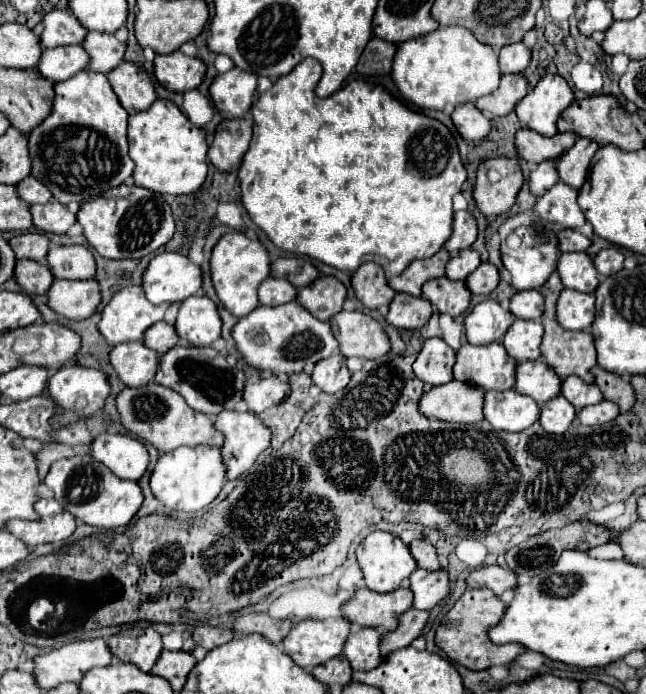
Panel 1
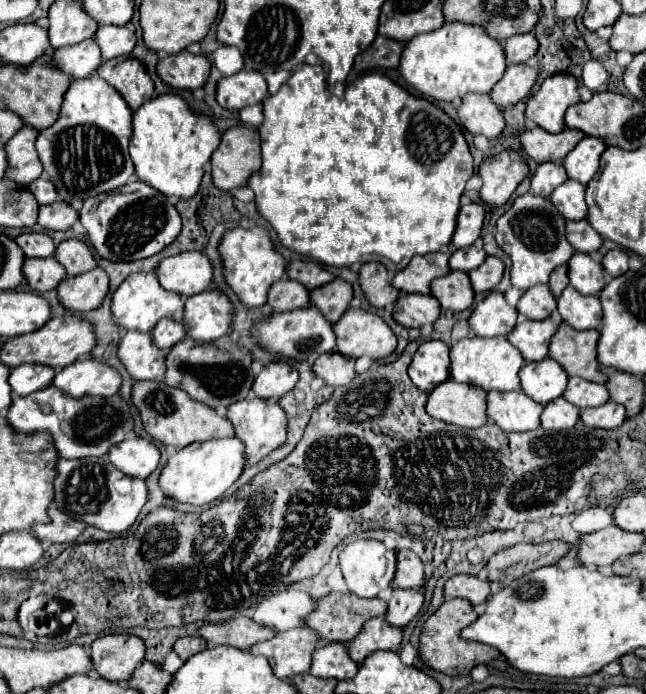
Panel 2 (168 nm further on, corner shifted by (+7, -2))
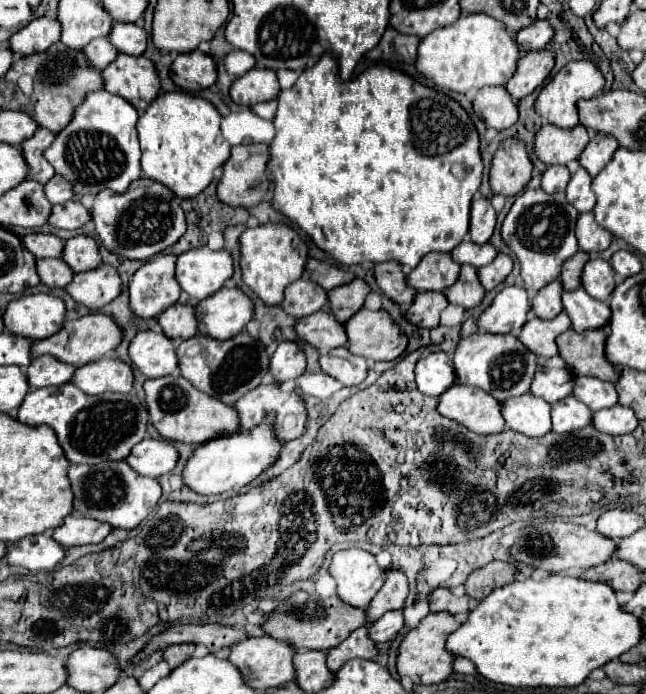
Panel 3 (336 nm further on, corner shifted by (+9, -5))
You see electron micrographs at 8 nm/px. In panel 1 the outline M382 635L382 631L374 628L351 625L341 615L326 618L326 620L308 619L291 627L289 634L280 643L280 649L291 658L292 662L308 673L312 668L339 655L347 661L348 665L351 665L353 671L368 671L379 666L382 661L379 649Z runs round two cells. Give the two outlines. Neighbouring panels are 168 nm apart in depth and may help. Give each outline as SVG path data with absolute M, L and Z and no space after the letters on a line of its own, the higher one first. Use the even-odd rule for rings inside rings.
M341 615L326 620L303 620L291 627L280 643L280 649L310 673L312 668L341 654L351 626Z
M353 624L344 642L341 657L351 665L353 671L373 670L382 661L379 649L382 635L380 630Z

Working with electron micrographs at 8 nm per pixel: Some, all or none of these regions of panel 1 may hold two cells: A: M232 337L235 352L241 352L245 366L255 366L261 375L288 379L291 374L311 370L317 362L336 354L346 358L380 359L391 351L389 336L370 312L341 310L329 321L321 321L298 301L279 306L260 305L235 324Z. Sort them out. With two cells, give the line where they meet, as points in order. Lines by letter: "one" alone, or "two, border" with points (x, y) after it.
A: two, border (329, 321), (328, 324), (338, 342), (339, 353)

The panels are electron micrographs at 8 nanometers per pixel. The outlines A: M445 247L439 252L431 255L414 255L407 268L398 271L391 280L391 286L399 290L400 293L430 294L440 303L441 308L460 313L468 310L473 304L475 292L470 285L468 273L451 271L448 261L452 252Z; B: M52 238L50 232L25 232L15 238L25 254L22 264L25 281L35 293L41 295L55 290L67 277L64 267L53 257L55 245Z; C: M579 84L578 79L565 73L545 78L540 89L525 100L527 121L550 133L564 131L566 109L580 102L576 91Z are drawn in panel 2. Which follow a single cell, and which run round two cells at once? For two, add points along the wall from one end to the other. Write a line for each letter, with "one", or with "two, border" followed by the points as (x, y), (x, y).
A: two, border (450, 270), (446, 275), (438, 276), (429, 285), (429, 293)
B: two, border (52, 256), (38, 257), (25, 257)
C: one

